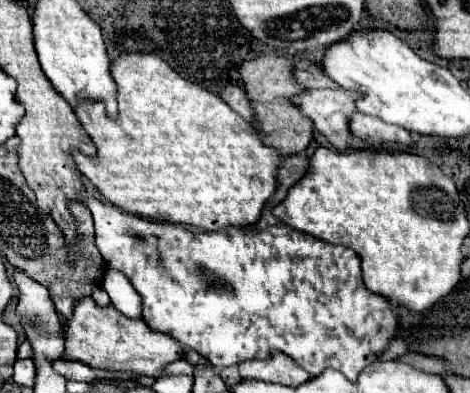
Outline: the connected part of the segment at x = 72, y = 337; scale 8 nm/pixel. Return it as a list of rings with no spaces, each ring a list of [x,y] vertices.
[[[91,297],[77,301],[73,317],[63,323],[65,333],[65,359],[81,361],[93,369],[105,371],[131,371],[147,377],[161,377],[165,369],[185,359],[185,349],[177,339],[161,335],[159,331],[149,331],[143,319],[131,319],[119,313],[113,305],[97,307]]]

